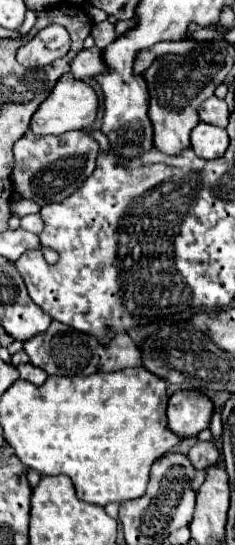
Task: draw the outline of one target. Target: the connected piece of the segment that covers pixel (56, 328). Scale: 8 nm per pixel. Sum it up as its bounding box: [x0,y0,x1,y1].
[23,322,143,376]

